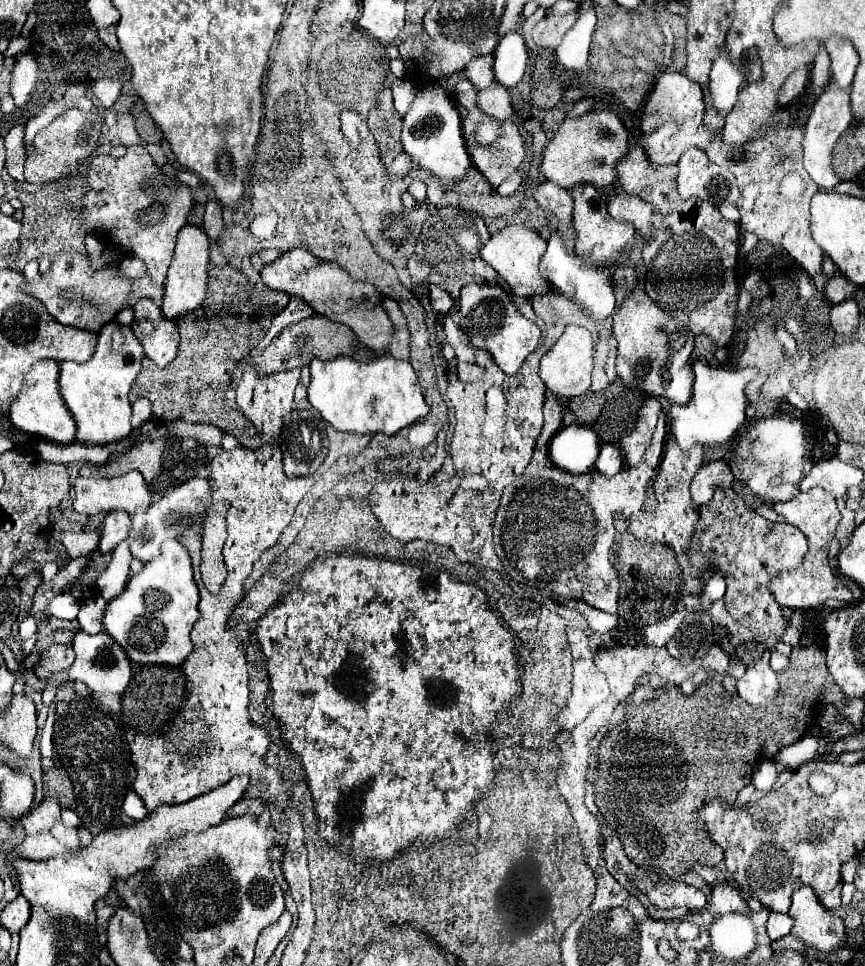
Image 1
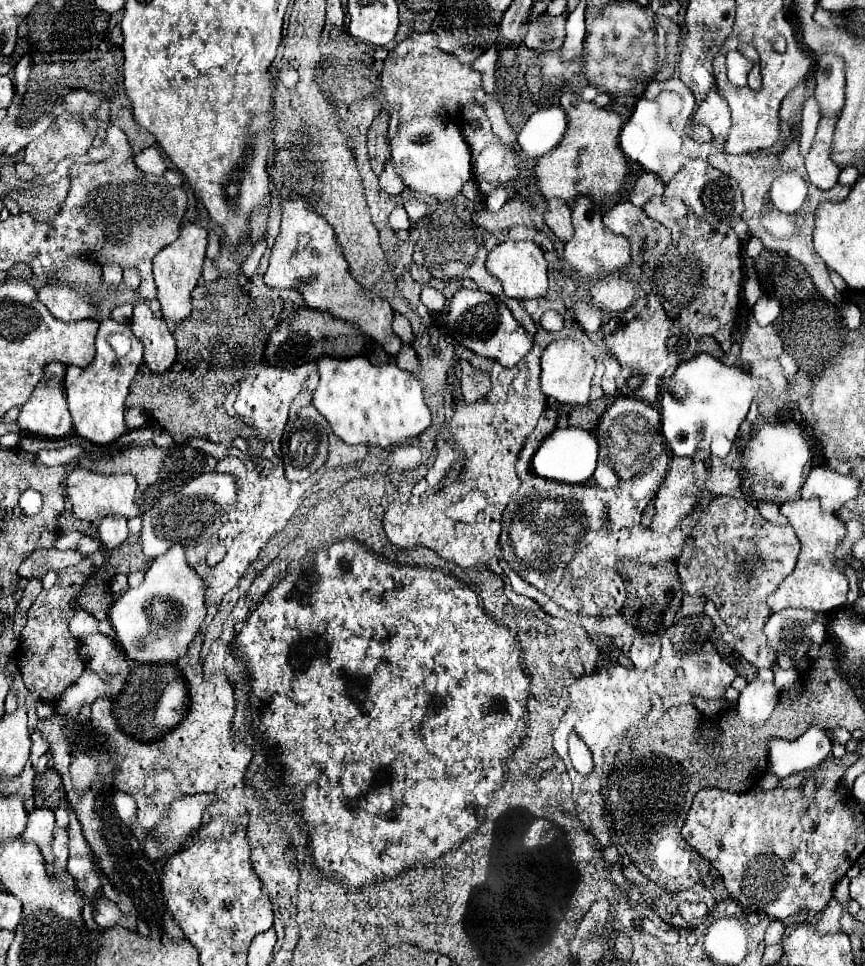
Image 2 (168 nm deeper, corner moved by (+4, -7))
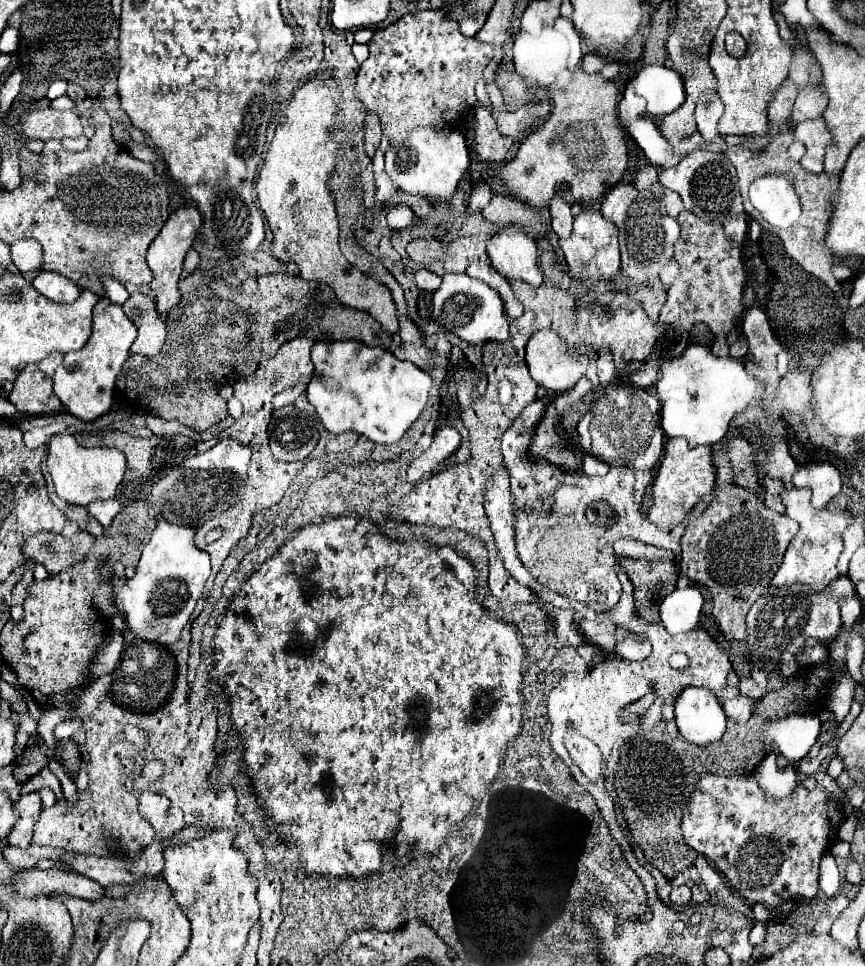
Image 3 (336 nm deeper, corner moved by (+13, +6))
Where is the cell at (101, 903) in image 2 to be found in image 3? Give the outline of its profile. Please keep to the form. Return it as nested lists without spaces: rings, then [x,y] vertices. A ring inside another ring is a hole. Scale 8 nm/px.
[[[53,867],[49,871],[39,871],[39,869],[29,869],[21,871],[21,875],[15,877],[13,885],[17,891],[25,895],[73,895],[81,897],[87,901],[97,901],[105,895],[103,887],[75,871],[63,871],[59,867]]]

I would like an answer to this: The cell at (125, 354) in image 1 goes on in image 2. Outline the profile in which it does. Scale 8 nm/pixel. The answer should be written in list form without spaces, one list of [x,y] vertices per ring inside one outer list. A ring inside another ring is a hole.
[[[112,318],[102,320],[96,334],[96,356],[92,364],[86,368],[68,366],[64,378],[64,390],[78,436],[94,444],[110,444],[126,432],[124,400],[140,364],[142,342],[132,334],[130,324],[120,324]]]

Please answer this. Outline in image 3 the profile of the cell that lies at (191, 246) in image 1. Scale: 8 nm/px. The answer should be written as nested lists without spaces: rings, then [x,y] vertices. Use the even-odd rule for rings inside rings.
[[[181,207],[167,219],[161,233],[155,237],[155,241],[147,249],[147,263],[149,263],[149,269],[153,271],[151,289],[155,293],[155,305],[157,305],[159,313],[169,311],[181,299],[181,293],[177,289],[177,281],[179,281],[179,275],[183,269],[185,255],[187,255],[189,247],[193,245],[193,239],[197,237],[199,229],[201,229],[201,213],[195,207]]]

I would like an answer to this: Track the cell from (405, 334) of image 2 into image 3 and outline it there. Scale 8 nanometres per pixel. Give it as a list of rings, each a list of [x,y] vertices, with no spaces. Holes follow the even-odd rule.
[[[401,317],[399,319],[399,337],[401,337],[403,343],[413,343],[413,345],[419,345],[421,343],[421,337],[419,337],[417,327],[407,317]]]

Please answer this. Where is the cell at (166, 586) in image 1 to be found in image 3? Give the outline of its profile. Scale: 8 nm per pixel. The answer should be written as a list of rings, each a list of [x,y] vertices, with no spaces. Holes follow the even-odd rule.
[[[161,519],[141,553],[137,573],[115,593],[115,607],[135,637],[159,645],[177,643],[197,599],[203,593],[205,581],[211,575],[209,555],[193,545],[193,535],[195,529],[171,525]]]

